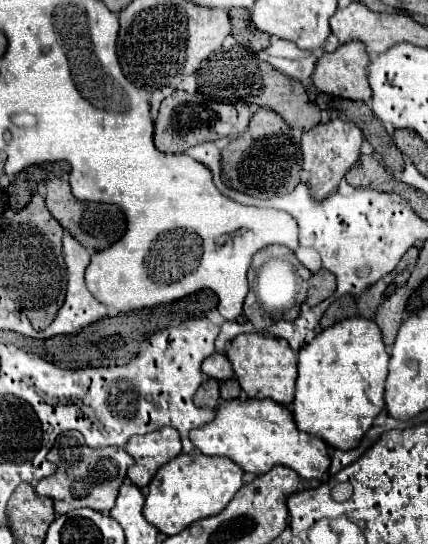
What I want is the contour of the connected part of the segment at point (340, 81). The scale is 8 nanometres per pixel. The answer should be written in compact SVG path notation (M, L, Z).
M351 41L339 45L333 53L325 53L313 73L313 85L317 91L351 99L351 101L369 101L371 87L367 83L367 65L369 57L363 43Z

